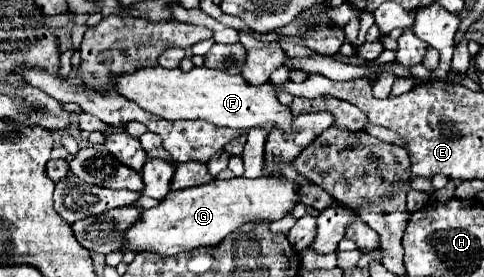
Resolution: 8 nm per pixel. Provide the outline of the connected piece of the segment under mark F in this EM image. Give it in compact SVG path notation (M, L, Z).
M144 67L138 69L132 75L122 75L116 79L116 87L118 93L124 95L126 99L136 101L142 109L150 111L152 115L158 115L162 119L202 119L208 121L212 125L224 125L224 127L232 127L232 129L250 129L250 127L262 127L266 123L270 123L274 129L292 129L294 123L294 113L292 109L288 109L288 105L282 105L276 97L276 93L272 93L272 83L266 85L248 85L248 81L244 81L244 77L240 75L230 75L230 73L222 73L222 71L214 71L208 67L194 67L188 73L182 73L180 69L164 69L164 67Z

